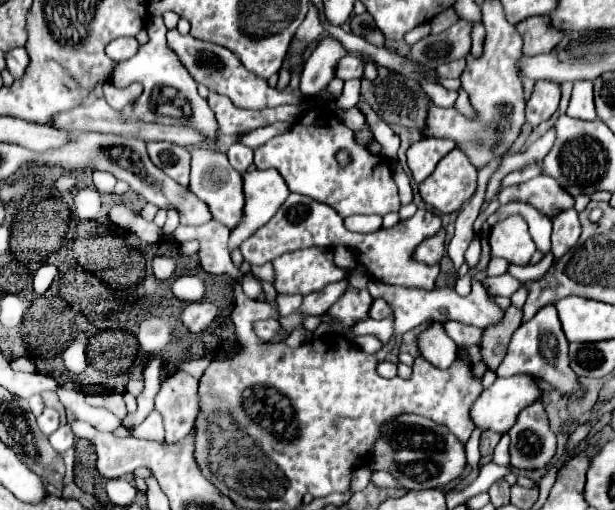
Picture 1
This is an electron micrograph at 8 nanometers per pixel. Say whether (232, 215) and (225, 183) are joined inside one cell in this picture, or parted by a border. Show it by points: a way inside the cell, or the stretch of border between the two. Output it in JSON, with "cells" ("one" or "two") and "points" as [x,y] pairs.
{"cells":"one","points":[[221,200]]}

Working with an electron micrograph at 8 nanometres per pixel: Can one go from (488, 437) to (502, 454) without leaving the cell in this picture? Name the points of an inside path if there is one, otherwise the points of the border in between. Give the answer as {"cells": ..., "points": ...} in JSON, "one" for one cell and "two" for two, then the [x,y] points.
{"cells":"two","points":[[494,457],[494,451],[497,447],[497,444],[499,443],[499,440],[501,439],[501,435]]}

